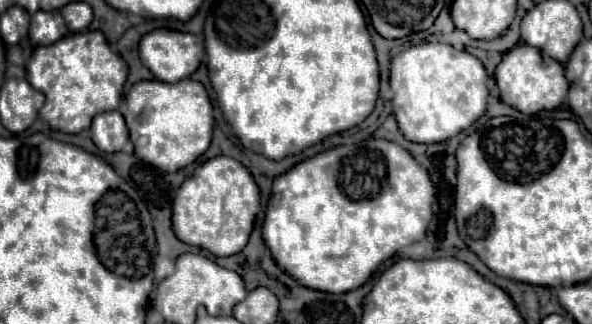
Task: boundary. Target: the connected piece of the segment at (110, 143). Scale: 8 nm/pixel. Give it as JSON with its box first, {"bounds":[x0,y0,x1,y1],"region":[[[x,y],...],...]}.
{"bounds":[91,110,129,152],"region":[[[117,110],[97,114],[93,118],[91,138],[101,152],[119,152],[129,142],[125,118]]]}

